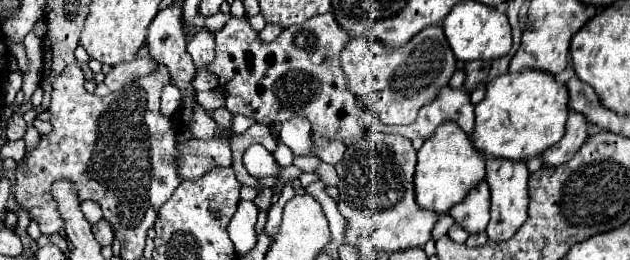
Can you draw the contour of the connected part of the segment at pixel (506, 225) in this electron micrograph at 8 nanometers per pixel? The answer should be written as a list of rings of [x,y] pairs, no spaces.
[[[487,159],[487,175],[485,181],[491,193],[491,221],[485,229],[489,239],[493,241],[507,241],[515,235],[521,223],[527,219],[527,205],[529,205],[529,191],[527,191],[527,163],[497,163],[497,159]]]

